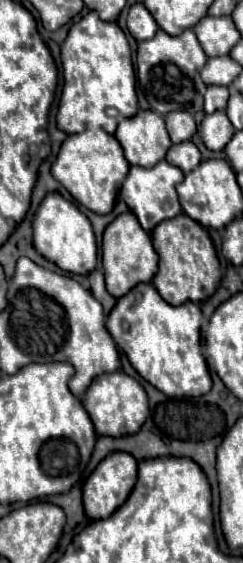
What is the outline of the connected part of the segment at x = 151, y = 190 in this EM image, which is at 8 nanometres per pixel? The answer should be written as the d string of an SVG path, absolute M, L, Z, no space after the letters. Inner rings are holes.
M161 160L157 166L153 168L141 168L141 166L131 166L127 180L121 186L121 200L129 206L129 210L135 214L135 218L139 220L141 228L151 234L151 230L163 222L169 220L177 214L181 214L181 206L177 200L177 192L175 186L183 180L183 172L179 172L179 168L167 164L165 160Z

